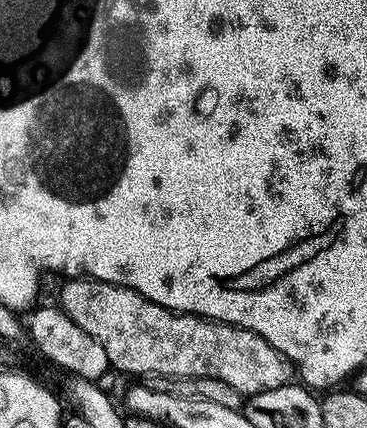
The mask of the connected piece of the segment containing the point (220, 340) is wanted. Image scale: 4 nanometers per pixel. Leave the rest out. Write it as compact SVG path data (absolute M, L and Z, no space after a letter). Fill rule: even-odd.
M72 278L67 283L68 285L60 292L60 301L58 301L60 311L65 316L70 317L75 324L82 326L82 330L86 330L86 334L90 334L90 338L94 338L100 343L100 348L104 351L104 357L108 359L109 365L115 371L117 368L118 371L125 372L128 376L141 376L141 378L171 376L173 380L216 380L225 383L226 386L234 389L244 398L261 396L264 392L273 392L279 388L286 388L293 383L294 372L290 367L289 361L285 360L279 352L275 352L261 336L248 332L244 328L235 328L233 324L217 324L215 320L206 320L202 316L189 316L171 312L169 308L163 308L154 302L150 302L142 294L138 294L129 288L119 288L117 284L104 284L101 280L90 280L87 278Z

